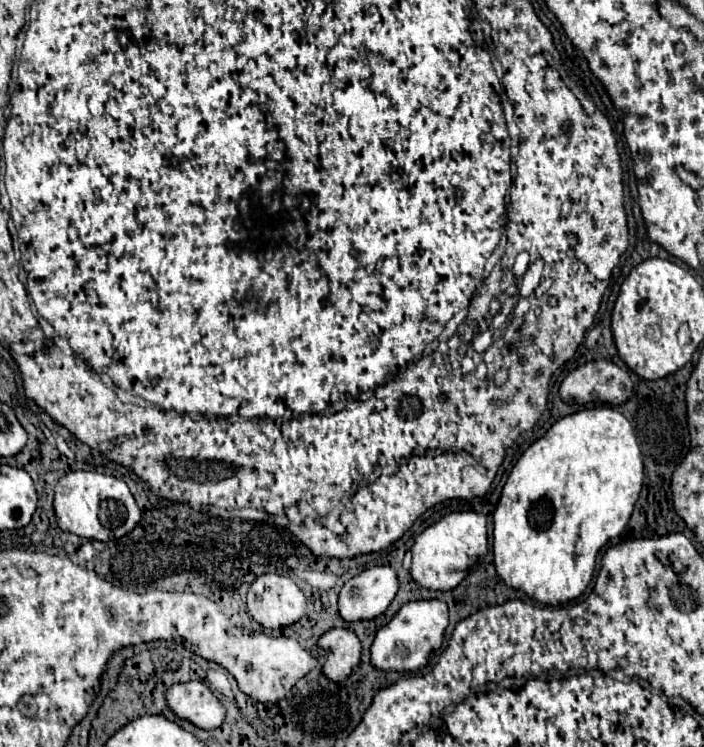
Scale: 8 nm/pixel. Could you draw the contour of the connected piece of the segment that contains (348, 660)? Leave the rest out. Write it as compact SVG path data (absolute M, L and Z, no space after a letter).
M347 628L327 630L319 638L317 646L327 652L323 676L331 682L343 682L351 674L353 666L357 666L361 660L361 642Z

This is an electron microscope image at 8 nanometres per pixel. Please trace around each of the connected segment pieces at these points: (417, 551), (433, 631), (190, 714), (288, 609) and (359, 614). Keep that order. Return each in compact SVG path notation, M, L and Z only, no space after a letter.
M451 512L415 538L411 578L429 590L453 590L467 570L475 570L473 564L483 552L487 554L487 518L477 512Z
M415 600L401 606L393 620L383 626L371 644L371 664L383 672L415 672L427 664L427 656L439 650L447 628L447 604L441 600Z
M189 680L179 682L177 686L169 686L165 700L177 718L189 720L197 728L211 730L221 726L225 720L225 708L203 682Z
M279 574L259 576L247 592L249 614L269 630L291 626L303 618L305 596L297 584Z
M375 566L345 582L339 592L339 616L345 622L373 620L381 616L399 590L397 574L391 566Z

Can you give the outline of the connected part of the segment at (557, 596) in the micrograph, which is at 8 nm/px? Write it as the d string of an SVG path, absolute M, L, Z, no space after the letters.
M587 408L587 410L581 410L581 412L575 412L575 414L569 414L565 418L561 418L559 422L555 422L547 434L543 438L539 438L535 444L531 444L523 456L517 460L517 464L513 466L505 486L503 486L503 492L501 492L501 498L499 498L499 504L493 512L493 564L497 568L497 574L499 578L515 588L515 590L521 590L525 592L527 596L543 602L543 604L551 604L551 606L559 606L559 604L565 604L565 602L571 602L575 598L579 598L587 584L591 582L591 576L593 576L593 568L595 568L595 558L597 558L597 552L613 538L613 536L619 536L623 532L623 528L627 526L629 522L629 516L633 512L633 506L639 498L639 492L641 492L641 486L643 486L643 458L641 458L641 450L639 450L639 444L637 444L637 436L635 436L635 430L633 426L629 424L629 420L613 410L613 408Z

